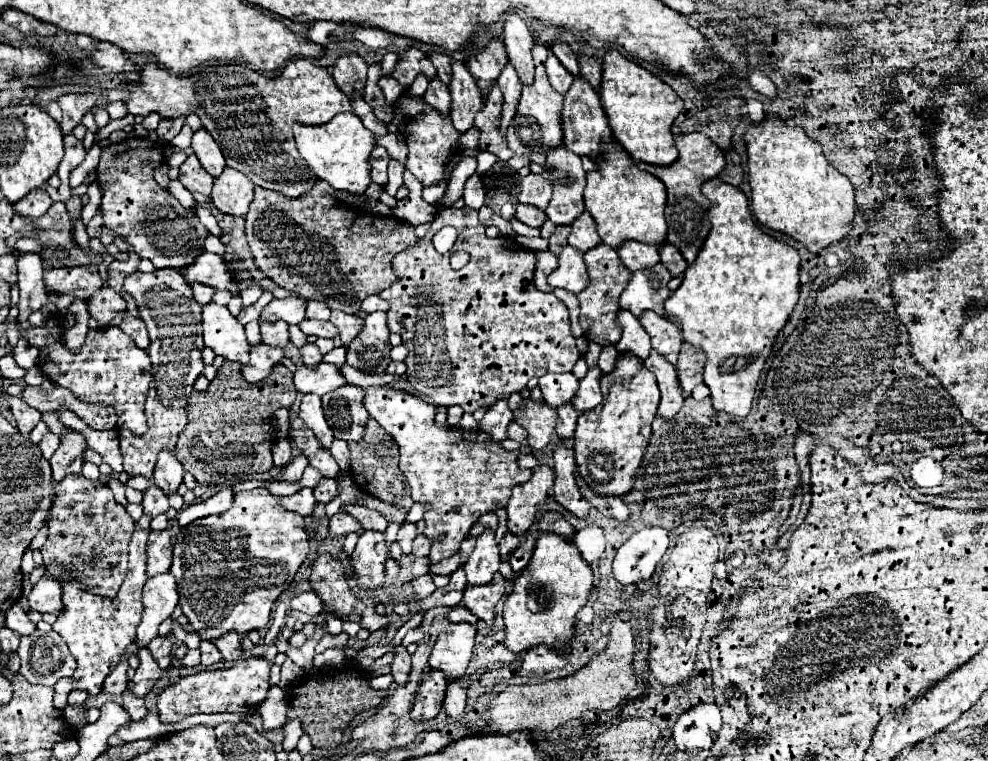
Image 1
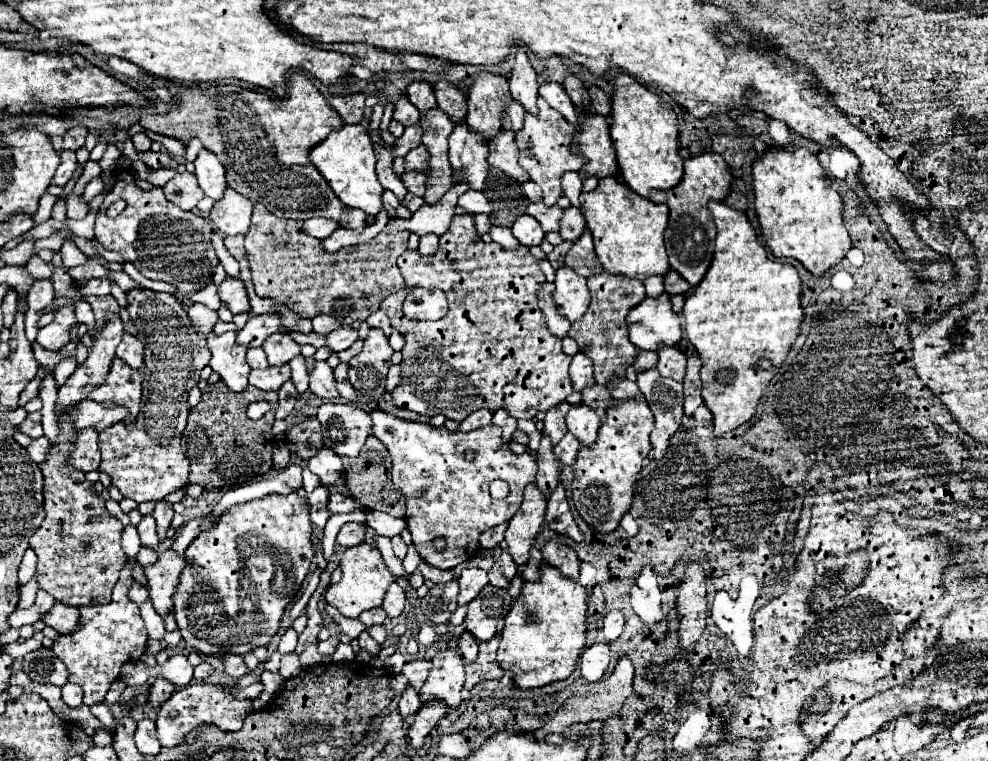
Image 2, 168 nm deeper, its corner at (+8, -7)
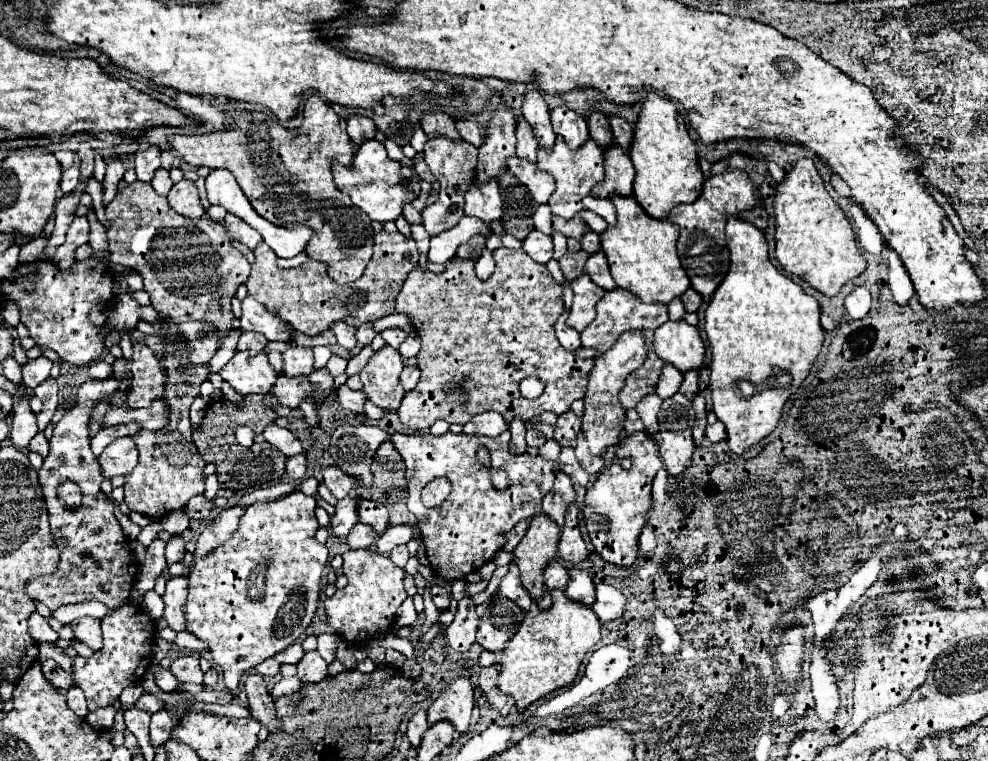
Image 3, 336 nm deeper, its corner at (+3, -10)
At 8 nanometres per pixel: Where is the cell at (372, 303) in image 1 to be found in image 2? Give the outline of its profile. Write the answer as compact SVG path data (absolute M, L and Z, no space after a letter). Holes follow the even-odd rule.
M378 310L378 312L370 314L370 316L366 318L366 322L368 322L368 326L370 326L370 328L380 328L386 336L390 336L390 334L392 334L390 320L388 320L388 316L386 316L382 310Z

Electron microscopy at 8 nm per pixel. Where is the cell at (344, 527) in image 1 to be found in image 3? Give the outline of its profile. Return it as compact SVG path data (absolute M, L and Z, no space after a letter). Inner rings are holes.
M357 523L353 531L347 535L347 547L349 549L361 549L361 547L371 547L375 541L375 531L369 525Z

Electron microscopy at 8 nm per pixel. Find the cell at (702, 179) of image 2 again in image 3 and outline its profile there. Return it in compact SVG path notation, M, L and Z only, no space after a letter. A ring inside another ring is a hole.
M731 169L721 175L707 177L703 183L703 191L697 201L689 205L677 205L669 211L669 221L679 225L679 241L677 251L685 273L691 279L691 287L701 295L711 295L715 287L723 281L729 271L729 251L725 243L725 219L727 215L737 215L745 209L751 209L761 203L753 191L753 183L749 175L741 169Z

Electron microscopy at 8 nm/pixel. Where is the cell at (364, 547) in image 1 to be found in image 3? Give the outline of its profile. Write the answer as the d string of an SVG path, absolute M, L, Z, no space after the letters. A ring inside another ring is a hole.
M349 549L343 553L343 573L349 579L345 589L337 589L333 597L325 599L329 625L341 633L347 642L354 643L359 631L385 633L391 629L397 607L405 601L403 589L405 571L399 569L389 557L371 549Z

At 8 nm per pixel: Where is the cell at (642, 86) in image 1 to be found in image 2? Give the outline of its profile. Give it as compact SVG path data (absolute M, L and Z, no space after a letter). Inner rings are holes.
M628 74L616 76L610 136L616 148L620 174L636 194L650 198L650 190L668 190L680 184L684 176L684 160L678 156L680 144L676 114L668 102L646 90Z

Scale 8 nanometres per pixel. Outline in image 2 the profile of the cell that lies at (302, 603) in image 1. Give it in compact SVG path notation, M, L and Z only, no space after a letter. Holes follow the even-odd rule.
M316 592L310 602L308 602L308 626L306 630L300 634L298 638L298 646L294 650L294 654L302 654L306 650L306 646L318 638L320 630L322 630L322 616L318 612L318 600L320 600L320 592Z

